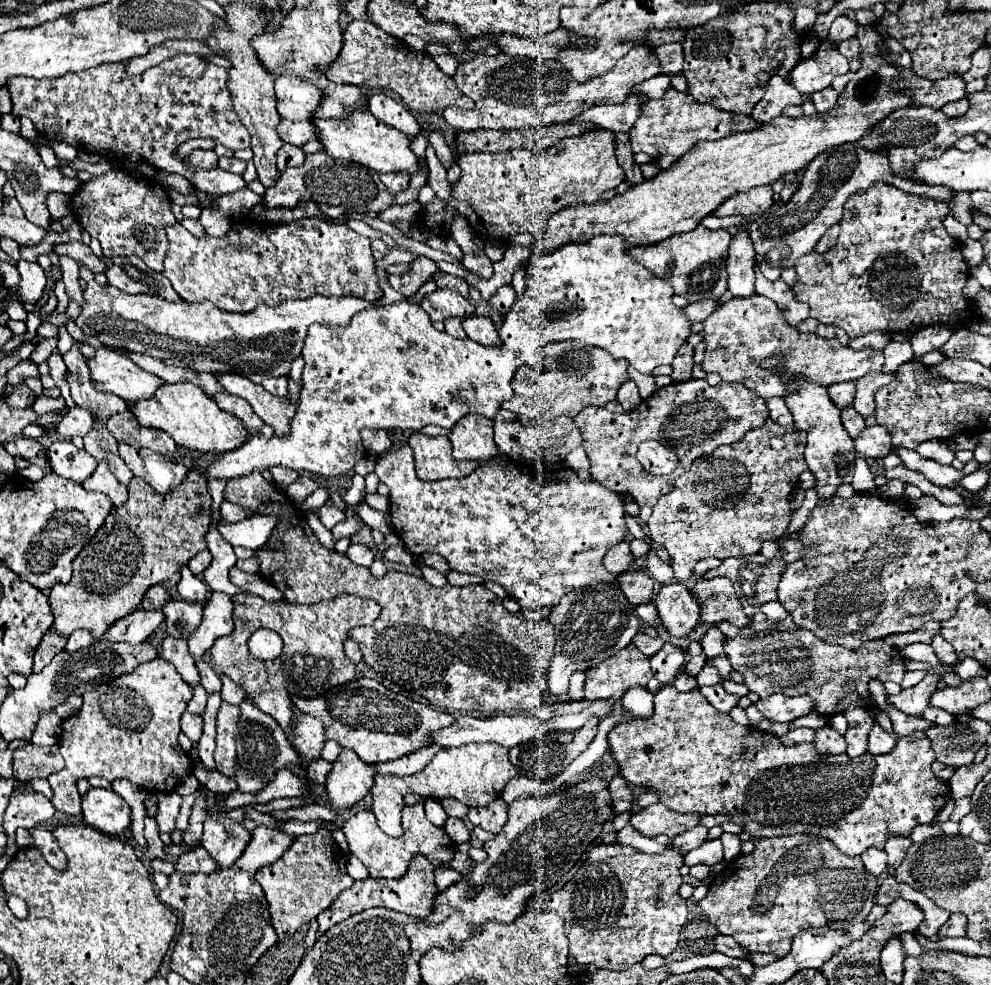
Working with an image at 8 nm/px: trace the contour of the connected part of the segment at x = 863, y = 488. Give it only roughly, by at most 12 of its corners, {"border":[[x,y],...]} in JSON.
{"border":[[856,459],[850,485],[856,493],[876,491],[870,465]]}

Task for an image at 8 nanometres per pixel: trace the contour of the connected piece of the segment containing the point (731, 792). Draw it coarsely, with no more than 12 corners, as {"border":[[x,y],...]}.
{"border":[[698,691],[618,723],[620,775],[846,855],[948,803],[930,739],[820,755]]}

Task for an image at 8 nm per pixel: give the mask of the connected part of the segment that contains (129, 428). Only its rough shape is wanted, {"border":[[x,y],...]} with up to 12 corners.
{"border":[[130,409],[106,421],[106,429],[138,449],[164,457],[176,443],[164,431],[142,427]]}

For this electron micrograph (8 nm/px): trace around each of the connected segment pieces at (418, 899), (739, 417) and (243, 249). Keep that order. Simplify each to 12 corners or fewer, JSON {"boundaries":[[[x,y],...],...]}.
{"boundaries":[[[414,855],[400,879],[354,881],[316,917],[318,931],[370,907],[432,915],[436,869]],[[690,379],[638,409],[584,407],[574,423],[592,479],[654,507],[678,475],[638,475],[646,439],[678,471],[764,425],[742,383]],[[304,217],[166,227],[188,303],[382,295],[370,239]]]}

